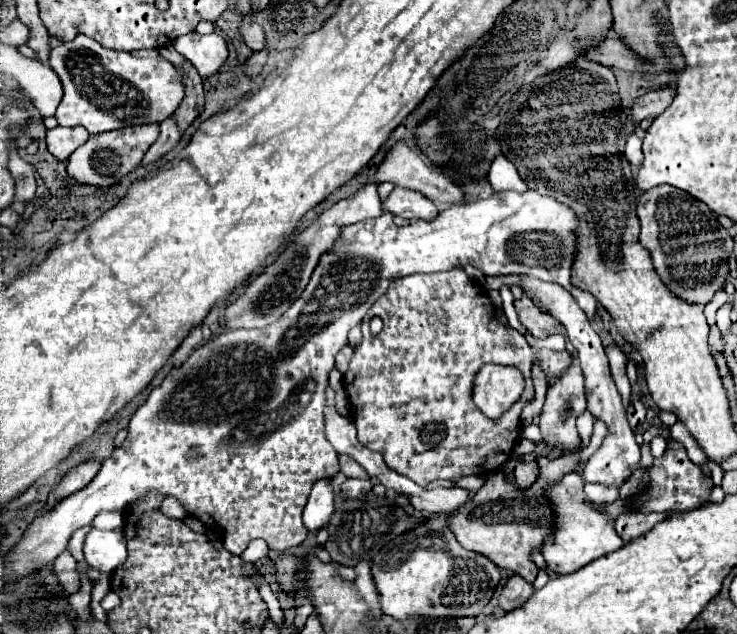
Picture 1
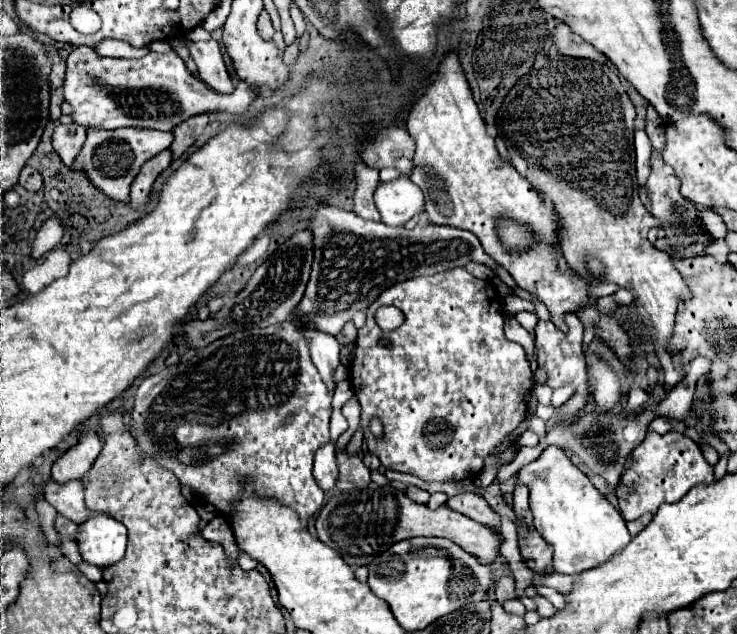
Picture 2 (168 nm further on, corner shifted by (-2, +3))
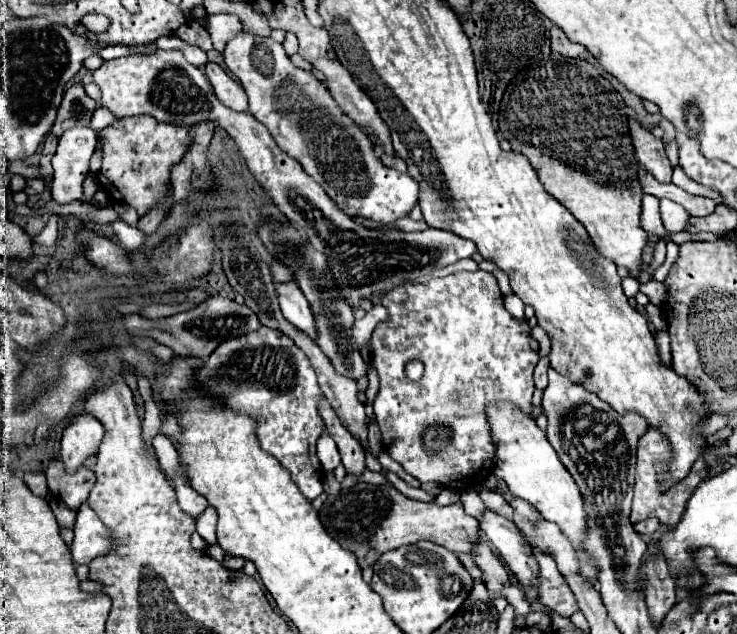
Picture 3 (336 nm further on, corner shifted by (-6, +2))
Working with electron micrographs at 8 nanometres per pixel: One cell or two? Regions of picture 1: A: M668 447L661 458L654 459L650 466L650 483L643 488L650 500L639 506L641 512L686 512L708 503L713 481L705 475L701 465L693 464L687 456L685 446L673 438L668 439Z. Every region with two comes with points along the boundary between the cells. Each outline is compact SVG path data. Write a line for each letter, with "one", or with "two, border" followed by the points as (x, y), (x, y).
A: one

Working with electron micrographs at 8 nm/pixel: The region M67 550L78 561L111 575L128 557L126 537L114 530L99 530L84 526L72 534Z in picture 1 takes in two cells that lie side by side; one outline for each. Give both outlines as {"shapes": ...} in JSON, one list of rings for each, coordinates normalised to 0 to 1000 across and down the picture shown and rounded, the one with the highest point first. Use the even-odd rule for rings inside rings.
{"shapes":[[[[125,828],[107,833],[107,836],[103,836],[95,849],[91,868],[95,868],[98,877],[100,877],[100,880],[106,885],[113,885],[115,882],[113,874],[113,860],[117,850],[117,844],[119,844],[125,833]]],[[[125,833],[113,860],[113,886],[136,904],[151,907],[174,879],[171,847],[155,836]]]]}

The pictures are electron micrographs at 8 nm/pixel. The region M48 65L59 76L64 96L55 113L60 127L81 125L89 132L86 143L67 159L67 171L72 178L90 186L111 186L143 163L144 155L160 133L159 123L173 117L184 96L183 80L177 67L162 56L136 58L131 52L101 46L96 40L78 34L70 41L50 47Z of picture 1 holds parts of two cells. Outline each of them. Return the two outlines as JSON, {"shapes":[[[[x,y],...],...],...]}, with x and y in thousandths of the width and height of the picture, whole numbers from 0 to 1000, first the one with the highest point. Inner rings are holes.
{"shapes":[[[[111,52],[99,63],[68,74],[64,99],[79,117],[87,144],[75,178],[79,197],[110,197],[121,213],[176,197],[218,194],[235,185],[250,151],[246,118],[229,95],[216,87],[185,91],[178,82],[137,73]]],[[[201,194],[191,197],[176,197],[168,202],[160,202],[153,207],[137,208],[137,211],[121,213],[119,222],[107,230],[91,251],[91,270],[98,281],[111,290],[122,293],[151,293],[160,285],[166,285],[168,278],[194,257],[195,244],[209,227],[217,210],[216,194]]]]}

